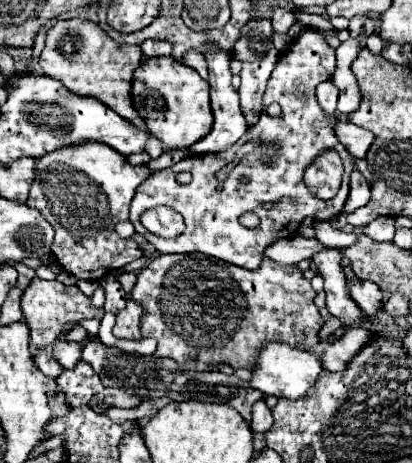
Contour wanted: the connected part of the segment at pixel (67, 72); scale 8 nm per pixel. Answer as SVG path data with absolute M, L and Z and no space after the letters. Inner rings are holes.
M70 18L58 20L46 34L46 46L40 54L40 68L46 76L60 80L68 90L82 96L94 96L108 108L130 120L134 126L146 130L130 106L130 78L142 60L140 46L114 42L96 22Z

